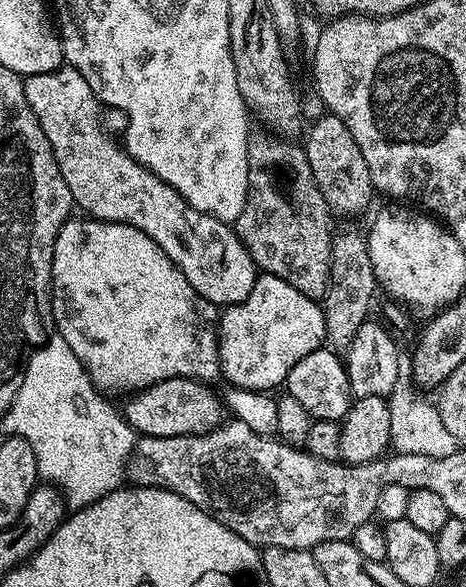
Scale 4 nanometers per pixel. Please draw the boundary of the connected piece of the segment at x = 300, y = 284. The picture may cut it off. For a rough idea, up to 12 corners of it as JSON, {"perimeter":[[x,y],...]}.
{"perimeter":[[248,144],[233,222],[260,272],[322,299],[333,229],[306,148]]}

